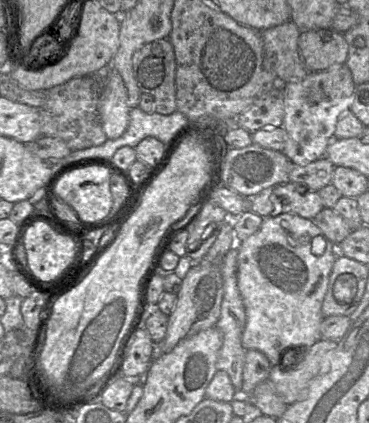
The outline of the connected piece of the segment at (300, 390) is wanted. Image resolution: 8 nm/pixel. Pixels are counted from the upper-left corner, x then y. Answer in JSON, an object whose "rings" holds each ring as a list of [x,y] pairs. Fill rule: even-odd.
{"rings":[[[321,339],[309,348],[285,350],[278,366],[271,366],[268,381],[286,405],[308,397],[312,380],[320,373],[325,355],[338,341]]]}

